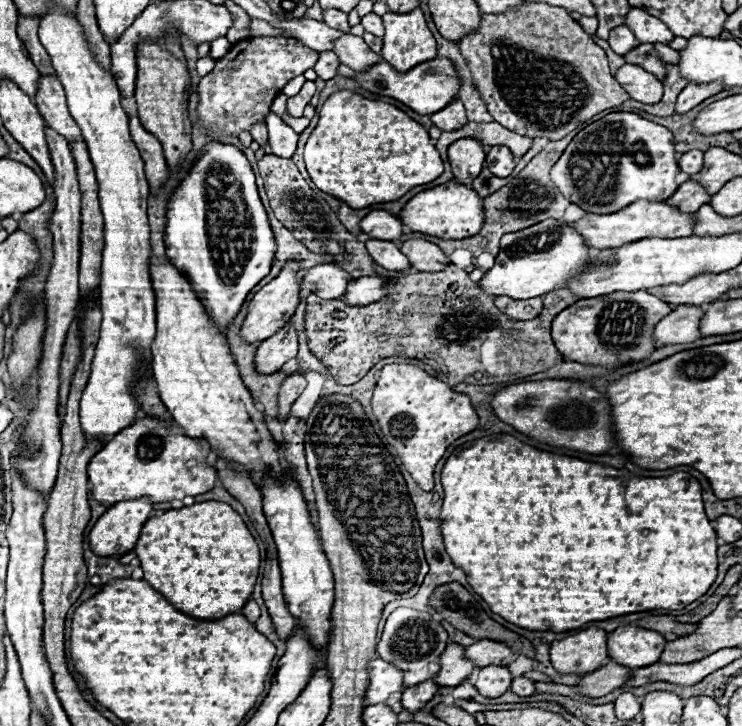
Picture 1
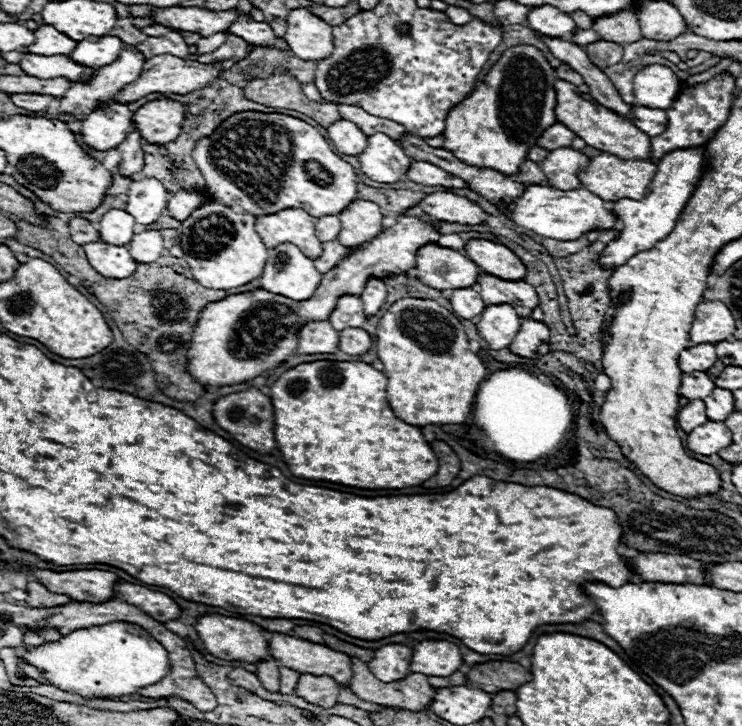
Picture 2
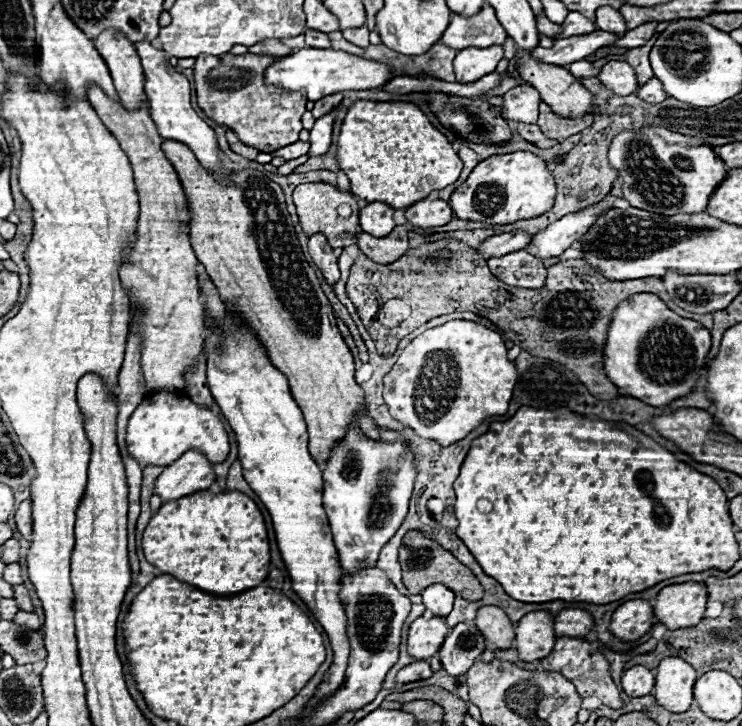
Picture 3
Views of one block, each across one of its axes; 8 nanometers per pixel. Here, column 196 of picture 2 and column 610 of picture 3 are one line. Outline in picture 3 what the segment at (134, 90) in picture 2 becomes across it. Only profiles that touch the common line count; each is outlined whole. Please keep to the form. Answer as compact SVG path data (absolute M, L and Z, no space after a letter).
M608 62L600 74L600 82L618 96L628 96L638 88L636 72L628 62Z

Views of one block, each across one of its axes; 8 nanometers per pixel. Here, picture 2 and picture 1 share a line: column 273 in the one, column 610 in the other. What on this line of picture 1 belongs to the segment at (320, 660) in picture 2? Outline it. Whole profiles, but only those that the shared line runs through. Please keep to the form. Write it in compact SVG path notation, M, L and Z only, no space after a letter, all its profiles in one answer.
M620 626L608 636L608 654L614 662L640 668L644 664L656 664L666 646L666 638L656 630L638 626Z

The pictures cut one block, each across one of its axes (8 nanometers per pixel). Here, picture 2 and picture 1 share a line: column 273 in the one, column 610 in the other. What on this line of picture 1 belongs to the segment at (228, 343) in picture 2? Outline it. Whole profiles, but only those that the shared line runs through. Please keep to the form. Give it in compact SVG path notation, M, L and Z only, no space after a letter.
M612 292L594 300L578 300L562 310L552 322L552 338L566 360L606 368L624 366L642 362L656 350L654 328L670 312L672 308L666 302L648 292Z

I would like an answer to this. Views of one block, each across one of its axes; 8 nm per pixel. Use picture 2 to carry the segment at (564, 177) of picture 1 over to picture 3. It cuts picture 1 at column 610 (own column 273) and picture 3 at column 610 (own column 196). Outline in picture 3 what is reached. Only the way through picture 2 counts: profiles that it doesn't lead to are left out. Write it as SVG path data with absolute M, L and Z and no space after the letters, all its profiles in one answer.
M644 126L638 130L622 130L612 138L610 150L608 150L608 162L612 168L616 168L618 178L620 178L620 188L622 188L622 198L630 202L630 206L656 212L656 214L696 214L704 212L708 198L712 192L718 188L718 184L726 176L726 166L724 162L714 154L710 146L706 146L698 138L682 136L678 132L670 132L658 126Z

